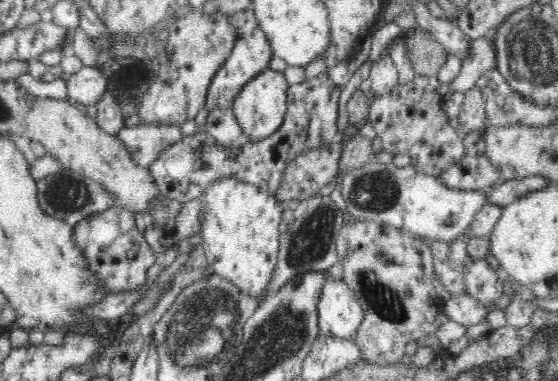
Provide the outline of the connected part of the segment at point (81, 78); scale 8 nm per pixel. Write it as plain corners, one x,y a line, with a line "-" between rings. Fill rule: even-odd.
82,66
65,83
67,97
87,108
89,104
97,104
102,99
106,92
107,80
98,67

